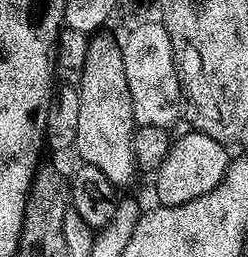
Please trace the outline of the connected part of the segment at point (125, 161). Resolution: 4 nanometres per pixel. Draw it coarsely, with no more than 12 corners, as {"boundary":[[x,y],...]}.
{"boundary":[[88,36],[79,76],[81,163],[115,185],[135,172],[119,39]]}

